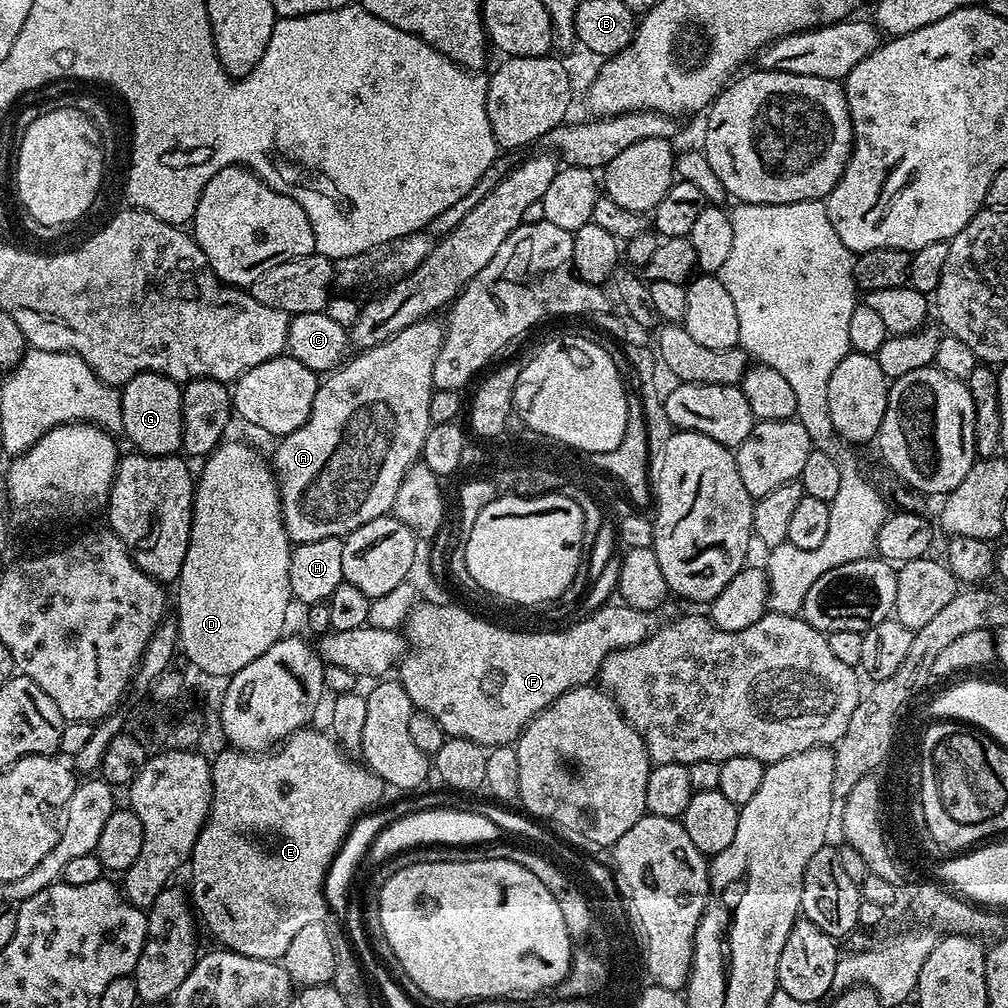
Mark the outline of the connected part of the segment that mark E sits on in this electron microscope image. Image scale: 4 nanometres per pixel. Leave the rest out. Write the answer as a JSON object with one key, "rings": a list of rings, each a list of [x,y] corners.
{"rings":[[[309,726],[292,733],[275,750],[269,750],[263,754],[254,752],[242,752],[239,750],[227,750],[220,752],[211,761],[212,766],[212,801],[208,810],[208,820],[202,826],[198,838],[192,847],[190,857],[190,869],[192,868],[192,888],[190,887],[190,899],[198,913],[199,919],[212,931],[212,936],[217,940],[217,945],[223,946],[227,951],[246,954],[246,958],[258,958],[259,960],[283,961],[286,949],[290,941],[300,933],[305,926],[314,926],[325,919],[329,911],[327,900],[324,897],[324,879],[327,876],[328,867],[332,859],[343,846],[348,832],[357,819],[375,809],[384,799],[386,785],[382,778],[378,778],[363,763],[355,764],[342,751],[339,744],[327,731],[315,732],[315,727]]]}

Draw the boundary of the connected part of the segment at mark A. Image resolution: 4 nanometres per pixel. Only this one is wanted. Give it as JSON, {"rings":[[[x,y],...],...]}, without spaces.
{"rings":[[[436,318],[419,320],[386,342],[357,351],[353,360],[351,357],[320,380],[310,416],[298,430],[279,437],[277,444],[280,445],[270,456],[276,483],[280,485],[284,529],[293,545],[318,542],[331,536],[343,538],[358,530],[358,526],[391,513],[398,486],[402,486],[402,478],[409,468],[421,459],[426,434],[433,425],[430,398],[434,391],[434,358],[438,358],[443,341],[444,324],[441,321]]]}

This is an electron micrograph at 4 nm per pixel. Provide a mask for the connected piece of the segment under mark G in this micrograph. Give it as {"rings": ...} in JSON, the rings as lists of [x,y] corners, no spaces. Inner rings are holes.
{"rings":[[[143,372],[119,389],[122,402],[122,436],[132,443],[131,447],[146,456],[170,456],[181,451],[182,442],[182,402],[180,401],[181,385],[157,372]]]}

